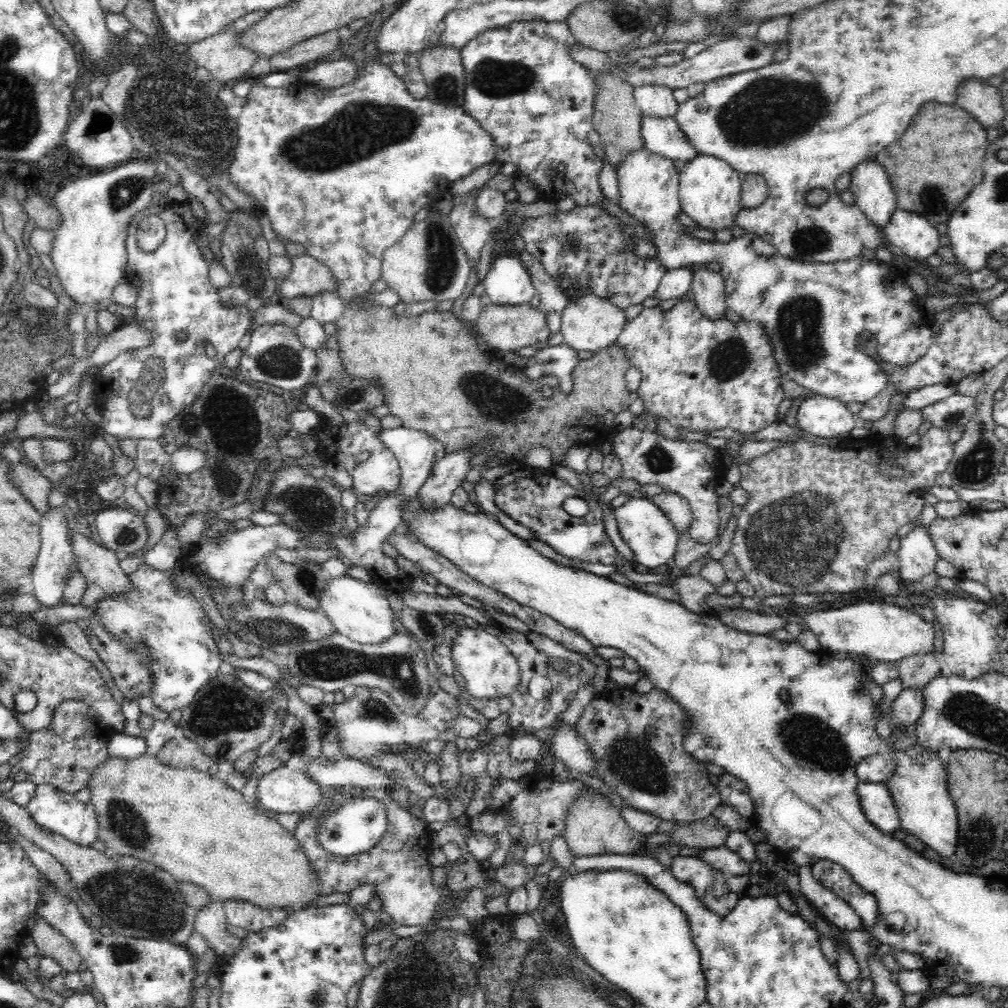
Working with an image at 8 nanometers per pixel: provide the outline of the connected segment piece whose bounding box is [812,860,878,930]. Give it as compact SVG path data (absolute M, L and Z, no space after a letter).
M820 860L812 866L812 877L840 899L845 900L856 911L867 930L873 927L878 916L878 905L874 895L862 890L840 864L834 864L830 860Z

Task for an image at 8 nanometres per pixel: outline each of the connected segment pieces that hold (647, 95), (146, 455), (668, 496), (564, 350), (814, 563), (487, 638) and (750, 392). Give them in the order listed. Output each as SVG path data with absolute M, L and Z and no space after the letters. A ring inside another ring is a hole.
M638 86L633 90L636 104L644 118L675 118L680 104L665 86Z
M140 439L137 445L135 466L140 476L150 479L158 484L158 481L165 475L164 465L168 460L168 454L164 454L160 440Z
M667 491L654 495L652 501L670 519L671 524L677 530L679 536L683 533L690 532L690 526L692 526L691 506L685 498Z
M563 342L555 346L544 346L529 361L524 369L528 378L554 375L559 378L559 386L564 392L570 392L571 372L580 362L578 352Z
M931 429L920 439L918 448L906 448L898 437L888 435L887 437L878 437L876 435L868 435L860 441L852 441L848 437L835 447L816 446L804 440L796 440L796 444L788 442L788 446L780 446L768 454L754 457L739 465L740 479L739 486L748 491L748 502L742 507L737 516L736 531L732 538L732 547L730 553L736 558L738 568L743 571L746 581L754 588L755 594L752 597L743 598L742 607L758 613L764 607L763 599L770 596L796 595L796 594L819 594L825 593L848 593L857 591L862 588L863 582L866 580L866 570L878 556L885 554L889 550L890 541L897 535L898 529L910 520L914 520L919 516L920 511L925 506L922 496L924 496L924 488L934 486L934 477L938 472L944 472L952 458L953 446L948 439L948 432L940 429ZM878 462L888 462L888 464L898 464L900 468L910 470L910 476L906 480L890 480L886 477L880 477L876 473Z
M473 626L460 628L454 632L451 644L451 660L458 674L464 680L464 691L466 696L474 699L491 699L496 697L509 697L522 682L522 673L514 656L510 654L509 648L493 634L482 628Z
M681 297L669 310L663 311L658 306L642 309L642 312L640 312L634 320L629 320L627 322L623 332L614 340L614 344L624 349L624 352L626 352L626 359L629 360L630 366L640 371L640 384L636 390L631 392L632 397L639 398L642 401L644 412L652 414L655 420L659 417L666 419L666 422L675 426L679 432L682 430L686 432L695 430L696 432L710 434L711 431L733 428L734 430L738 430L738 432L757 433L765 426L776 421L778 406L785 398L782 386L780 385L782 373L780 369L778 369L778 364L776 364L774 355L772 355L772 345L770 345L770 341L768 341L765 329L758 322L744 322L744 320L742 320L738 322L738 324L732 324L732 322L727 319L708 319L706 315L702 315L695 301L690 301Z

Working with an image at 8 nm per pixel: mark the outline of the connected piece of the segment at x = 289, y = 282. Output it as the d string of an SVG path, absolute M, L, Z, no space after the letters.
M305 255L291 256L291 268L288 276L278 283L278 295L283 298L310 297L318 293L330 292L338 295L337 282L331 270L318 259Z

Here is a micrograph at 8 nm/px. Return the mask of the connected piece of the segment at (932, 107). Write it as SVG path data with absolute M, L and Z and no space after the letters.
M925 102L910 122L906 134L876 155L890 178L897 208L926 217L930 224L947 223L950 215L976 184L976 174L988 148L986 130L956 104Z

